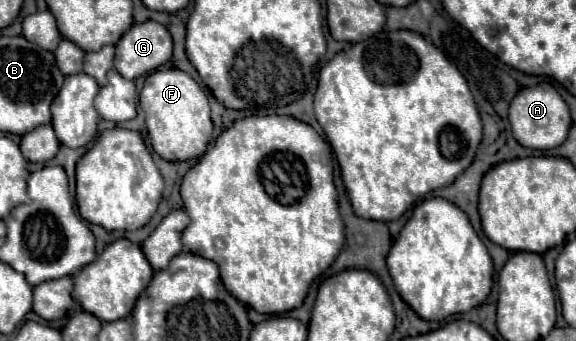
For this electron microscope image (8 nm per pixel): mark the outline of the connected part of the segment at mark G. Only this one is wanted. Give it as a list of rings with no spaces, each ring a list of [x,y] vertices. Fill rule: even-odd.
[[[157,21],[135,23],[115,45],[115,69],[125,79],[137,79],[171,59],[173,41]]]

